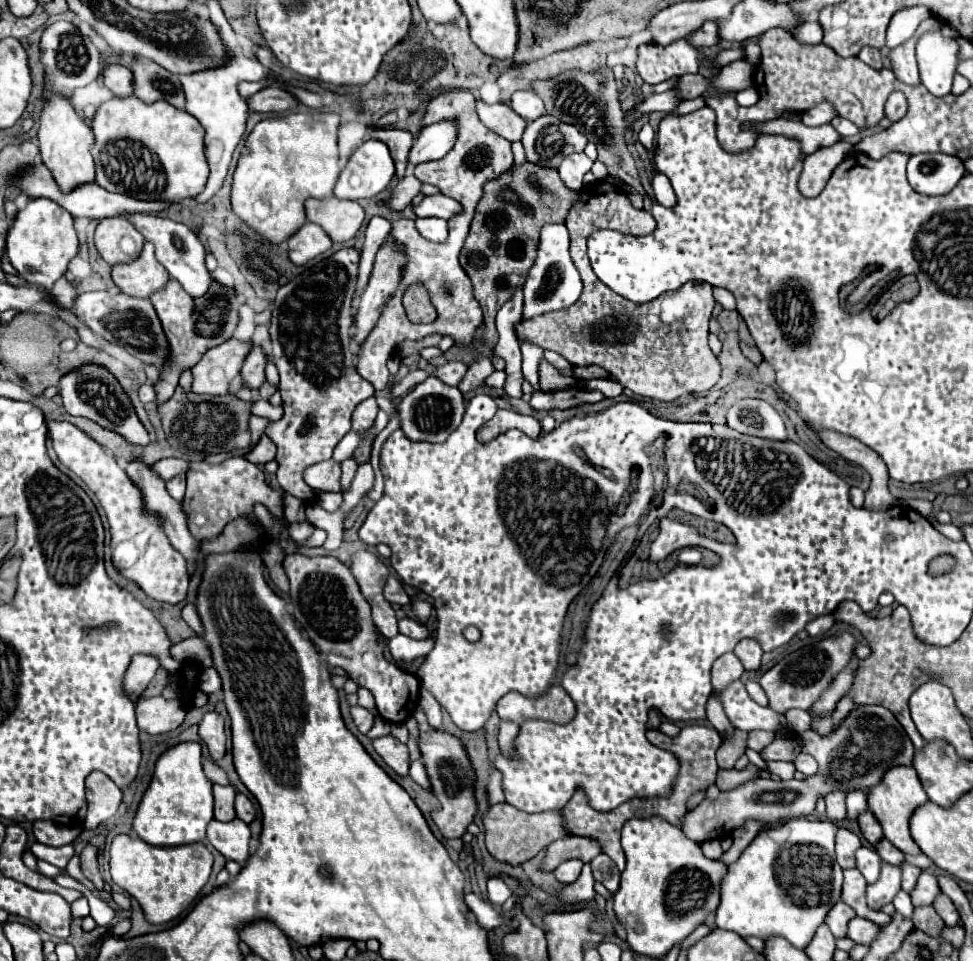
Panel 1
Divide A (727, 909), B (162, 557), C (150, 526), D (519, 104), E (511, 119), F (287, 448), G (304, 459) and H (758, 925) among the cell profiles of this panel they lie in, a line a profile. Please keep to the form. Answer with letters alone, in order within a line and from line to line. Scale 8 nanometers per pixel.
A H
B C
D
E
F G

